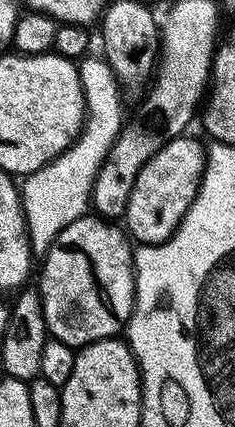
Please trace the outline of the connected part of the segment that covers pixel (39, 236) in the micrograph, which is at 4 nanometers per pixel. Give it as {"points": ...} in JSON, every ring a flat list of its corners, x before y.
{"points":[[85,56,78,65,82,91,85,93,86,113,77,141,63,154,25,176,20,185,28,237,33,256,36,257,45,256,56,236,72,220,81,219,87,214,91,206,90,195,96,173,124,122,121,86,105,58,92,56]]}

